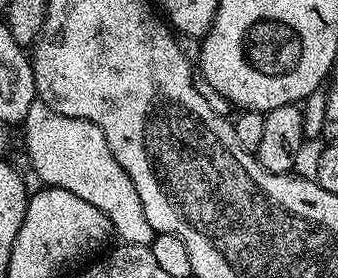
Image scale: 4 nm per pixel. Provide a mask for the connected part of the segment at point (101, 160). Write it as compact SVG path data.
M40 100L28 109L23 129L29 162L34 172L45 181L42 183L46 187L75 192L79 200L95 204L95 208L99 208L99 212L111 220L113 233L118 239L121 237L122 243L152 247L155 232L151 224L147 224L143 204L139 204L139 192L135 192L131 176L127 176L119 160L115 160L102 130L90 122L56 114L46 102Z

